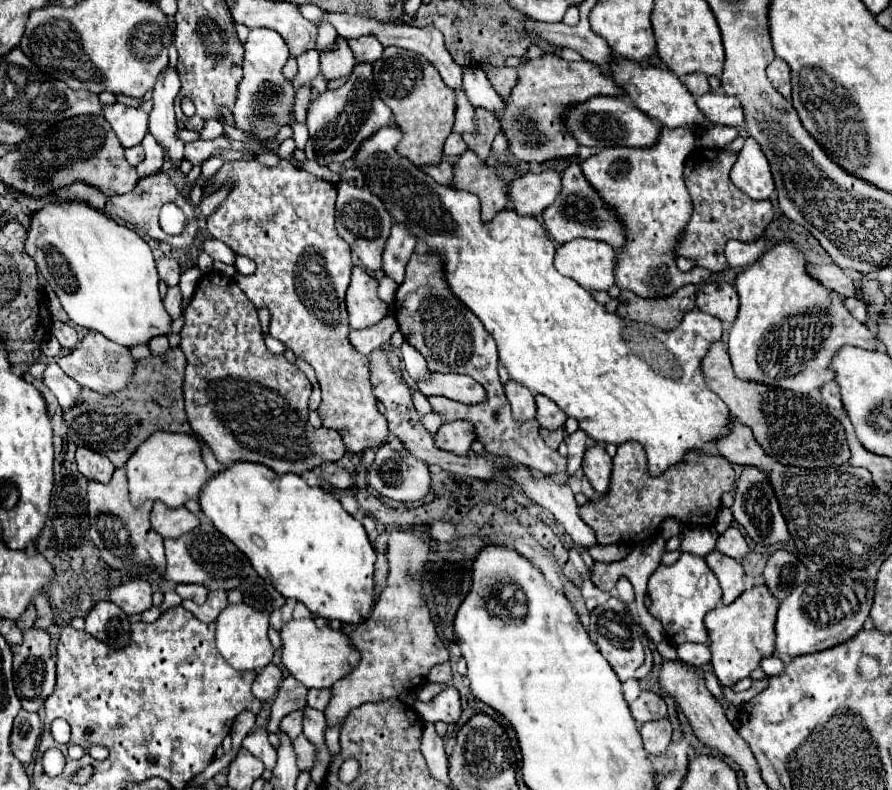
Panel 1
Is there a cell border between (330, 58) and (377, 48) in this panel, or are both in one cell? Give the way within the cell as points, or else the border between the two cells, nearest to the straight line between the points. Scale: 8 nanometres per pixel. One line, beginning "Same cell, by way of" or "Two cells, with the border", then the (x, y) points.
Two cells, with the border (348, 40), (349, 47), (351, 48), (351, 51), (353, 51), (354, 58), (358, 62)

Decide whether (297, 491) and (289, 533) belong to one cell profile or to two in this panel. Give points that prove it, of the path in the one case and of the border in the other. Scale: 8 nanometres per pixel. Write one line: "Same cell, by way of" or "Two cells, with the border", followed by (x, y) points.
Same cell, by way of (299, 524)

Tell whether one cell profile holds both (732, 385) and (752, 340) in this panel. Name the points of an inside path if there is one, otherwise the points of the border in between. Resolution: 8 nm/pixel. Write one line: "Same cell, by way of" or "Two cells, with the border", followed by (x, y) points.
Two cells, with the border (725, 339), (727, 353), (731, 358), (735, 375), (739, 379), (764, 383), (771, 387), (788, 389), (803, 395), (813, 395)

